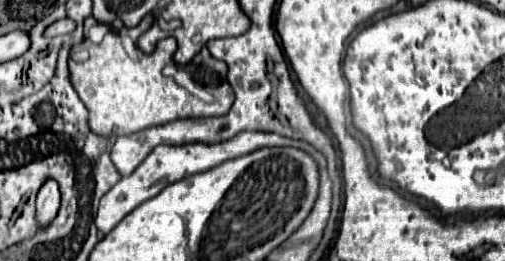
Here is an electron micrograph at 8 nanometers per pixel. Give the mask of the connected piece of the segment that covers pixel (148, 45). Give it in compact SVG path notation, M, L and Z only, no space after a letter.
M154 23L154 25L152 25L152 27L138 39L138 45L140 45L142 51L152 53L152 51L156 49L156 43L158 43L160 39L168 37L168 33L170 33L170 31L162 31L162 29L158 27L158 23Z

